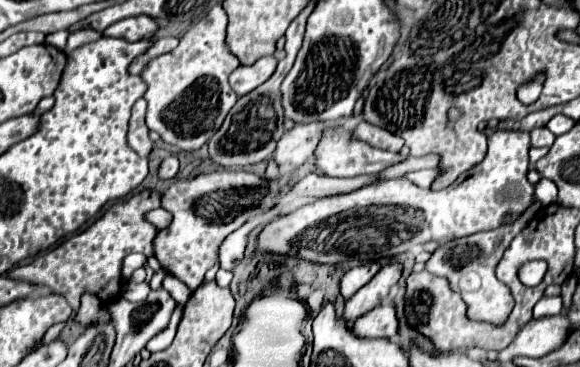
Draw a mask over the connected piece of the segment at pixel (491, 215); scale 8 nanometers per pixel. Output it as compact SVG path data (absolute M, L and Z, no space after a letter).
M497 130L489 136L489 152L485 160L471 170L467 170L459 180L443 190L425 190L413 186L413 182L405 178L387 180L375 186L363 186L349 194L327 196L319 198L311 204L301 206L299 210L279 216L277 220L269 222L265 230L259 234L257 248L263 252L277 252L277 254L291 254L301 256L311 262L335 264L335 262L373 262L379 258L391 258L397 254L407 252L415 244L425 244L429 240L443 242L453 238L463 238L483 230L495 230L501 222L509 222L509 218L517 218L535 202L535 188L527 180L527 160L521 166L521 158L529 156L529 132L519 130Z

